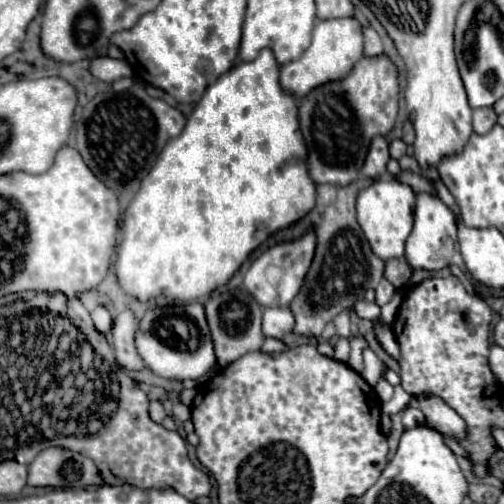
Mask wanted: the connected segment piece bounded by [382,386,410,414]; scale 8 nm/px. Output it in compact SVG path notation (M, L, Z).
M394 386L394 398L386 404L382 404L382 410L386 414L396 414L396 412L402 412L410 402L410 394L402 390L402 386Z

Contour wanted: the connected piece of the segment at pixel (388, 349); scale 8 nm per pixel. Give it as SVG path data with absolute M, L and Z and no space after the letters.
M374 320L374 322L372 322L372 332L374 332L378 344L384 348L384 352L398 362L398 342L396 342L396 338L394 338L390 326L386 326L386 324L380 322L380 320Z

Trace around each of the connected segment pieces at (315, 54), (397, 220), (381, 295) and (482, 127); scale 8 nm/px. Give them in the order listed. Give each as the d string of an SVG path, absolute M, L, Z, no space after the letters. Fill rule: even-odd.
M334 18L326 22L318 22L314 26L314 36L310 48L298 58L280 68L280 82L286 92L292 92L294 96L302 98L312 88L330 82L340 80L346 74L352 72L354 64L364 56L364 28L356 18Z
M394 178L378 180L358 194L356 200L358 224L362 226L362 232L366 234L366 240L370 242L374 254L378 254L378 258L382 258L384 262L404 256L404 242L414 222L414 202L416 202L416 194L412 192L412 188L400 184Z
M382 278L382 282L380 282L378 288L376 288L376 304L378 304L378 306L388 304L390 298L392 298L392 294L394 294L394 290L396 290L396 288L394 288L386 278Z
M478 108L478 110L474 110L472 124L474 124L476 134L486 134L496 124L494 108Z

